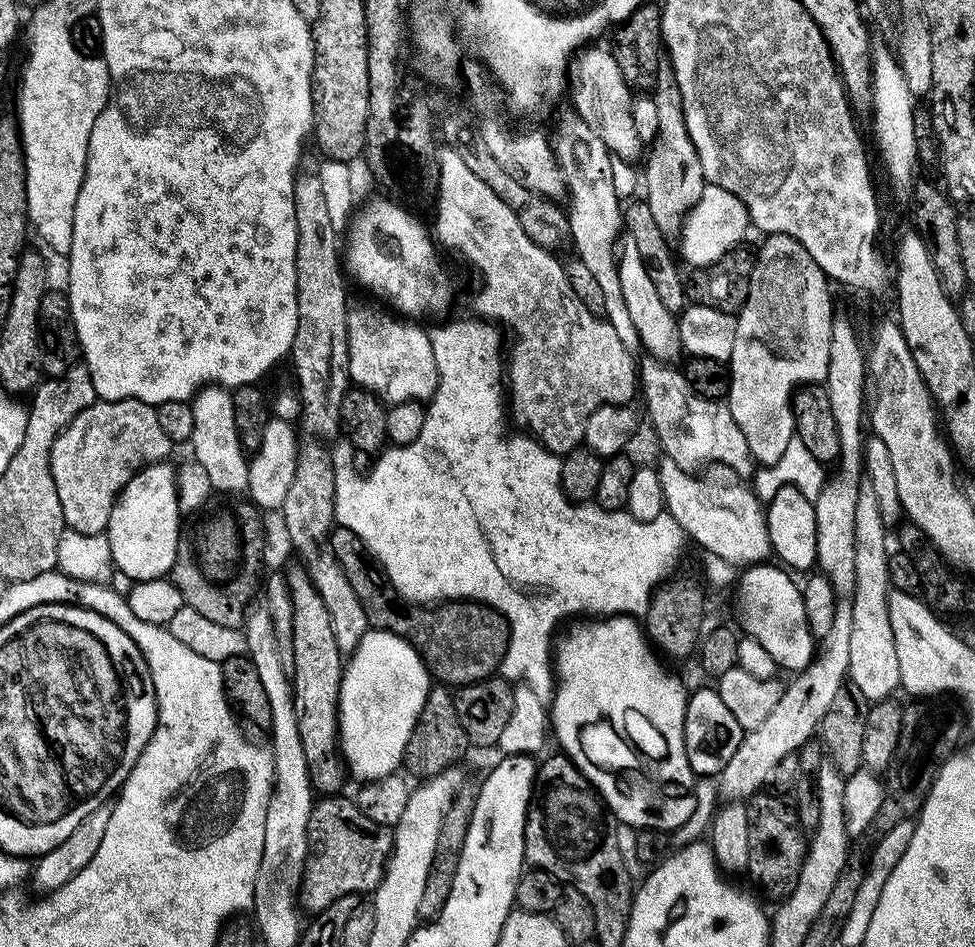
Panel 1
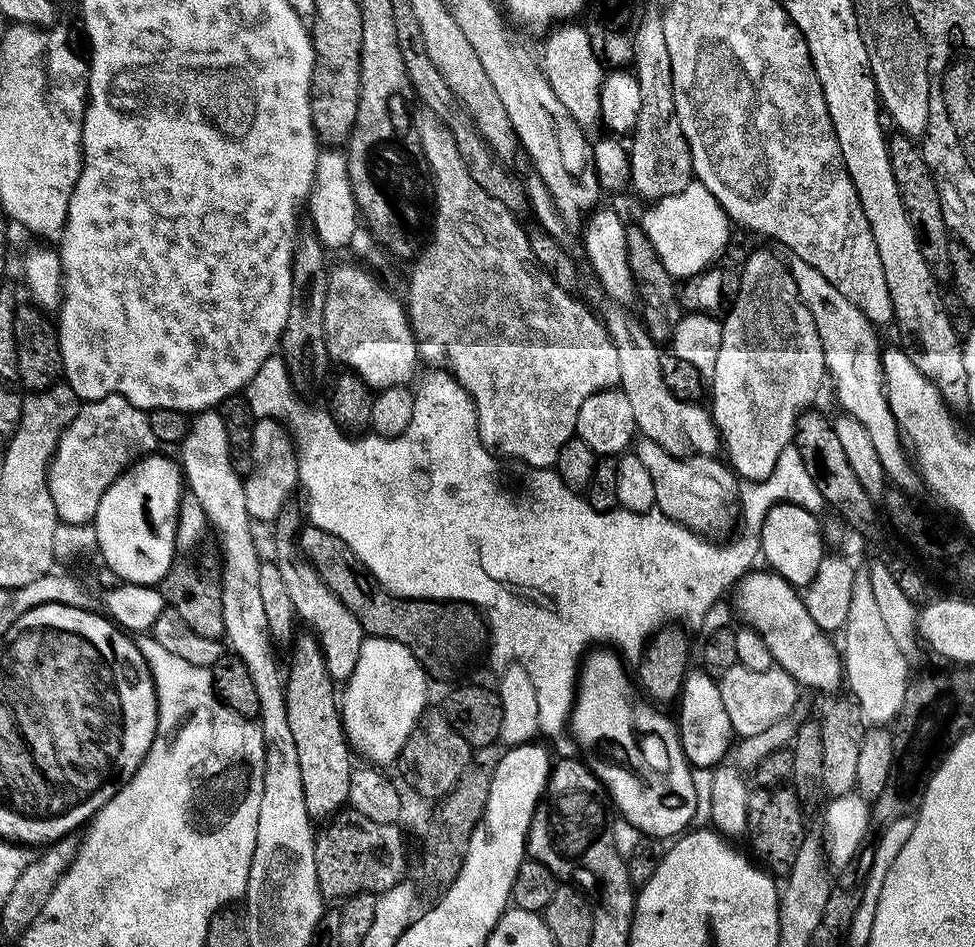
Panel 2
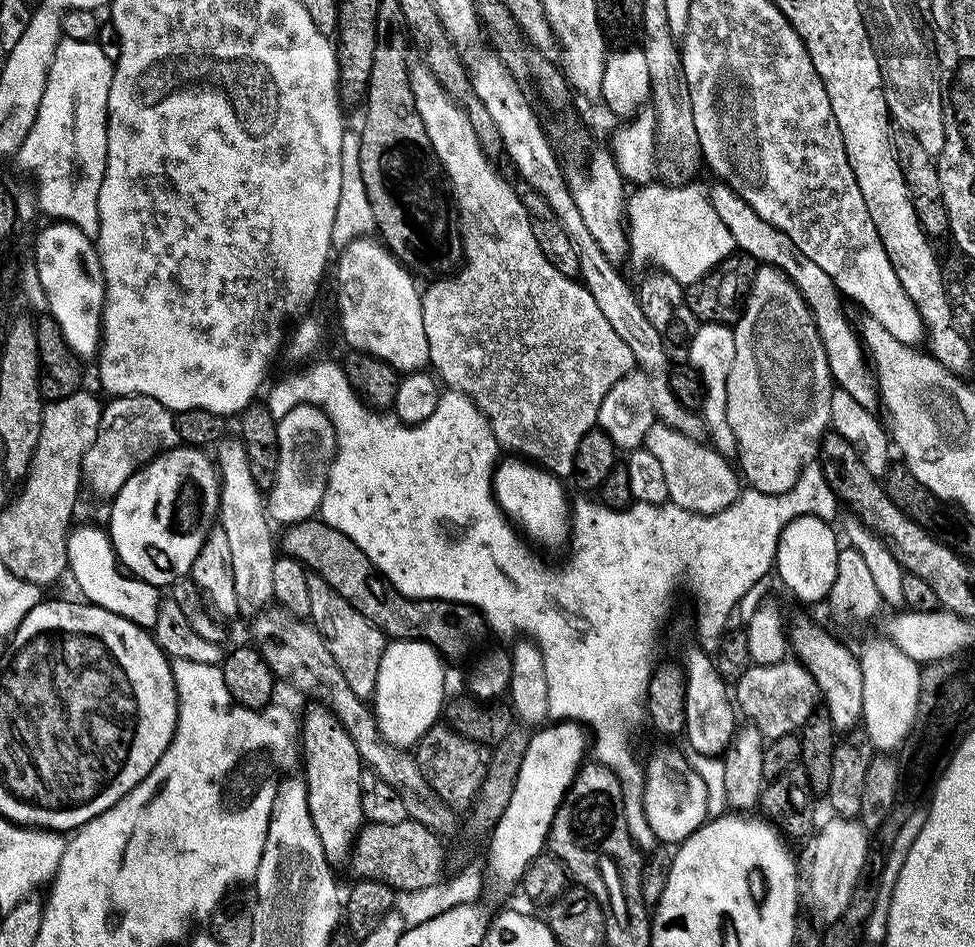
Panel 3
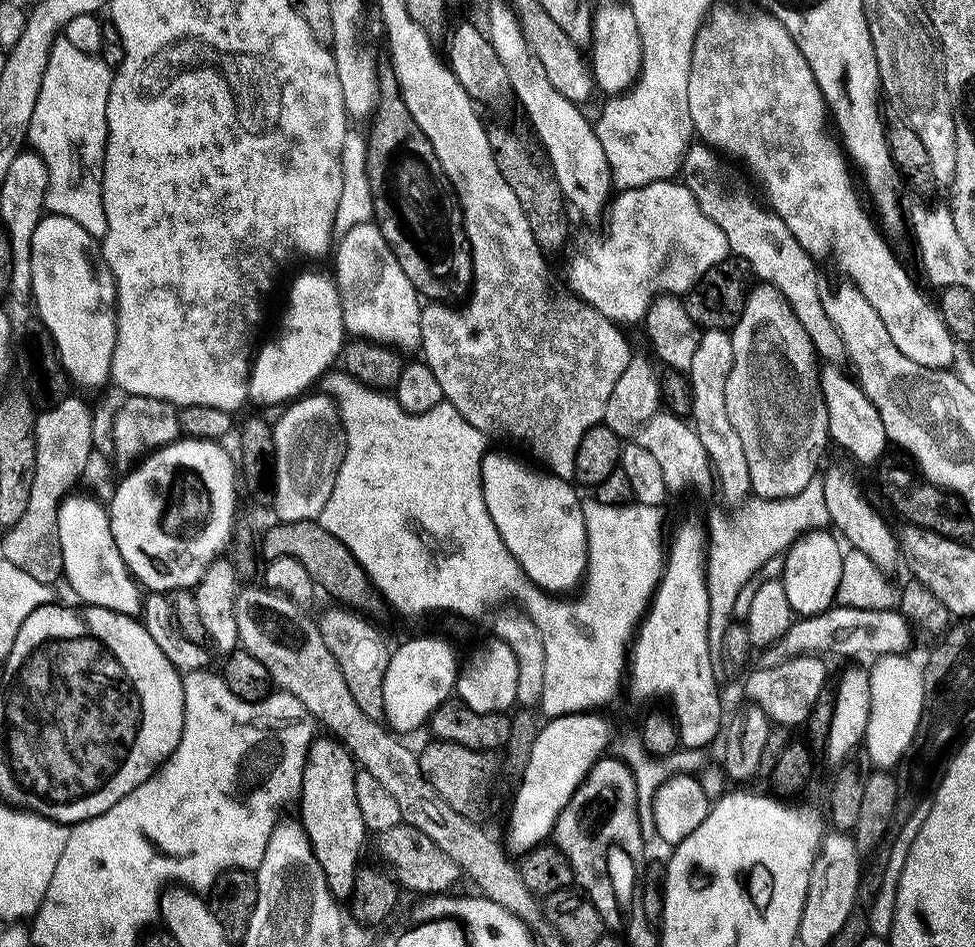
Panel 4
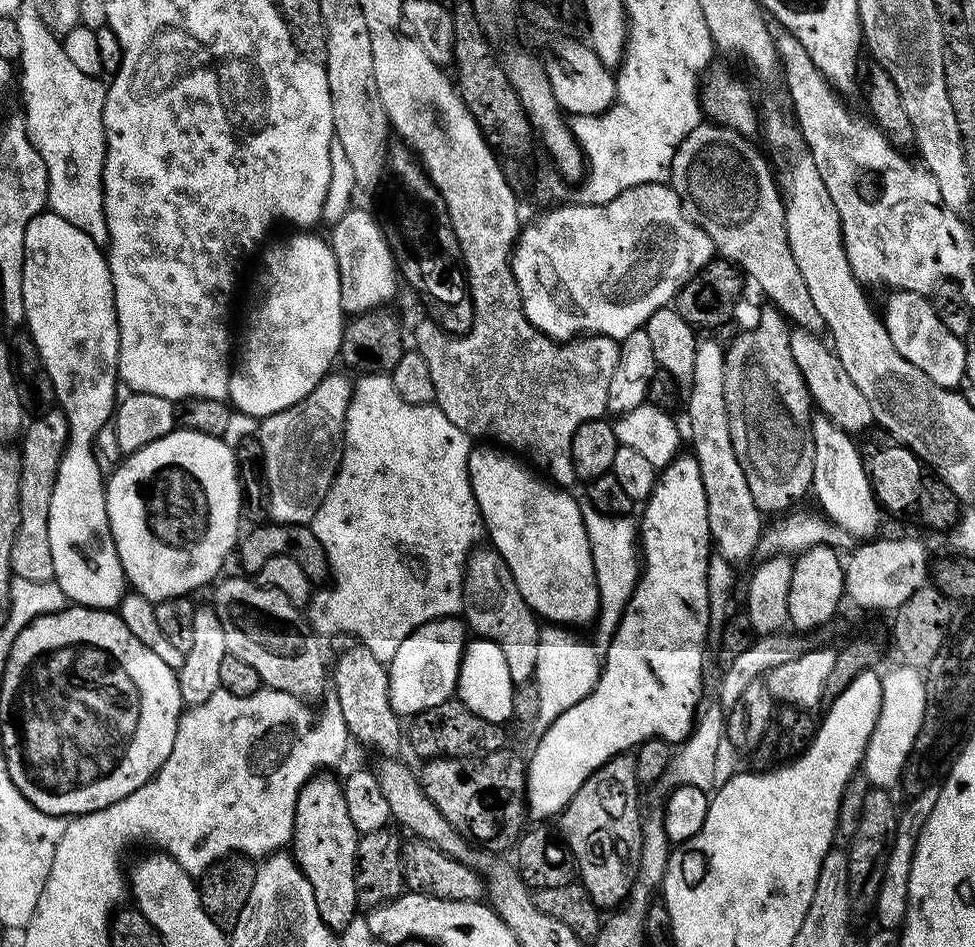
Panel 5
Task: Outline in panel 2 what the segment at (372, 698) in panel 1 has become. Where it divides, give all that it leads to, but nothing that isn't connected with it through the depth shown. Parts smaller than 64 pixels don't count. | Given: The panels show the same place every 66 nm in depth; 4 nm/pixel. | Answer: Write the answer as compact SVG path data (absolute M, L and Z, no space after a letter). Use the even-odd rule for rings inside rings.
M381 636L365 639L353 664L356 665L348 676L348 685L342 688L340 714L344 721L344 734L349 745L368 759L365 761L380 766L383 761L399 757L404 743L417 731L416 723L428 700L429 677L424 665L409 648L402 646L402 642Z

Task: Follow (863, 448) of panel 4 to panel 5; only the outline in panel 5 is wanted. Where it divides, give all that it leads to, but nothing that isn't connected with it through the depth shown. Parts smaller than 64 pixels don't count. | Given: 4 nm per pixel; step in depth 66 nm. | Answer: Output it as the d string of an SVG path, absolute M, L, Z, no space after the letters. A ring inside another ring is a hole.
M793 327L789 334L790 348L794 362L804 376L804 384L808 387L808 395L820 407L819 411L829 420L849 434L857 434L863 428L873 427L872 411L866 402L862 390L854 386L850 374L846 374L840 359L827 343L820 341L821 337L815 332L808 332L805 328Z

